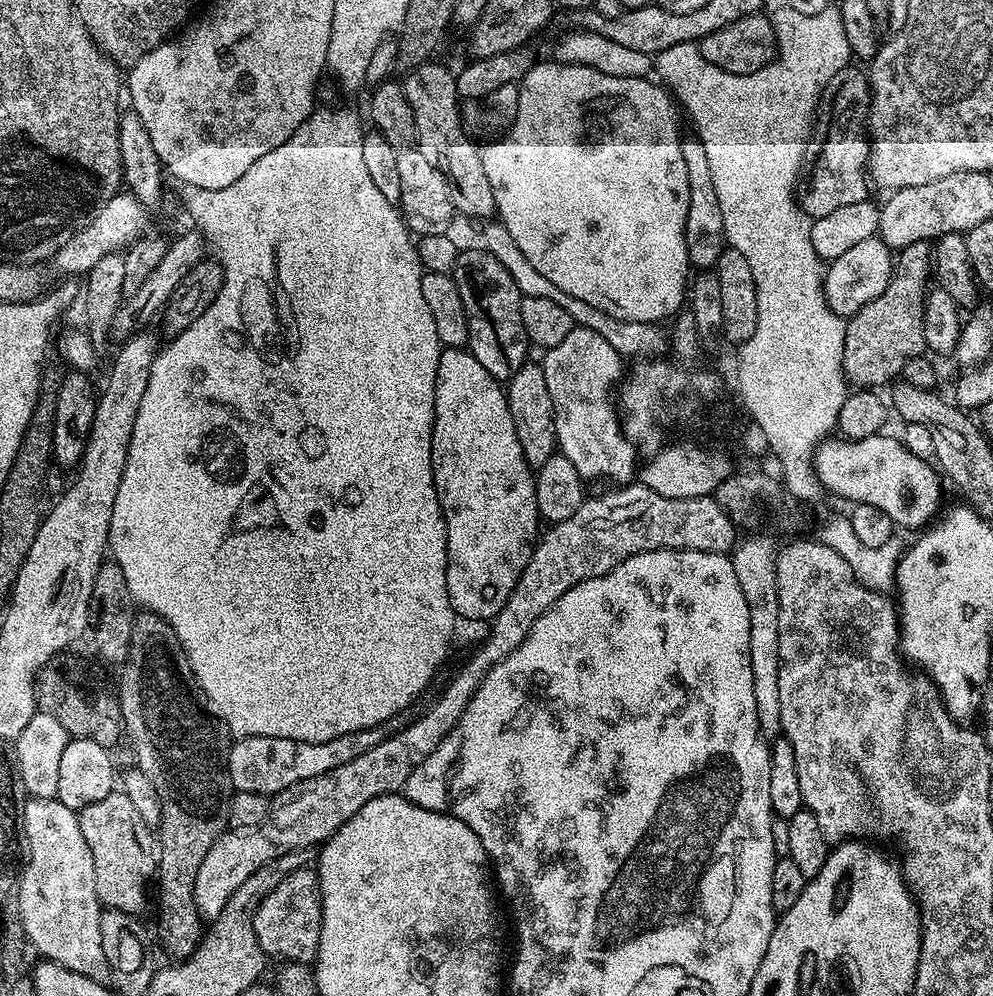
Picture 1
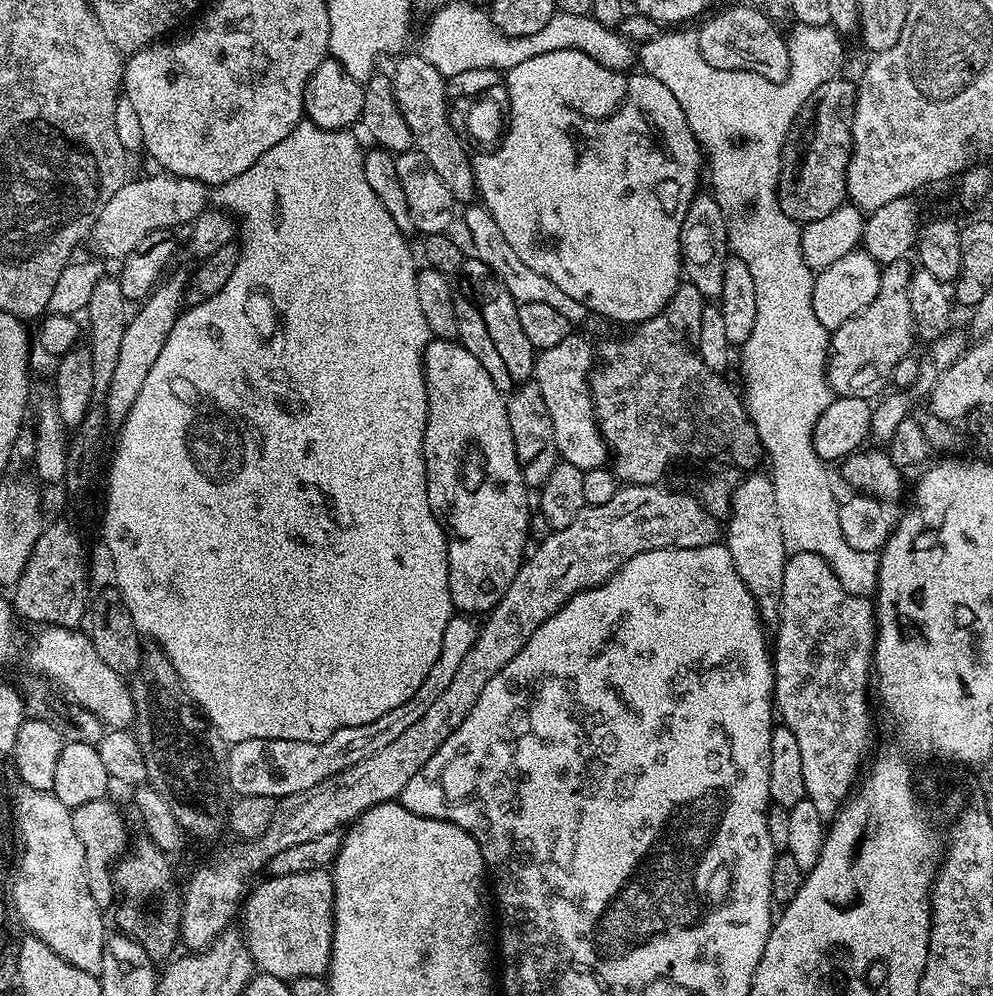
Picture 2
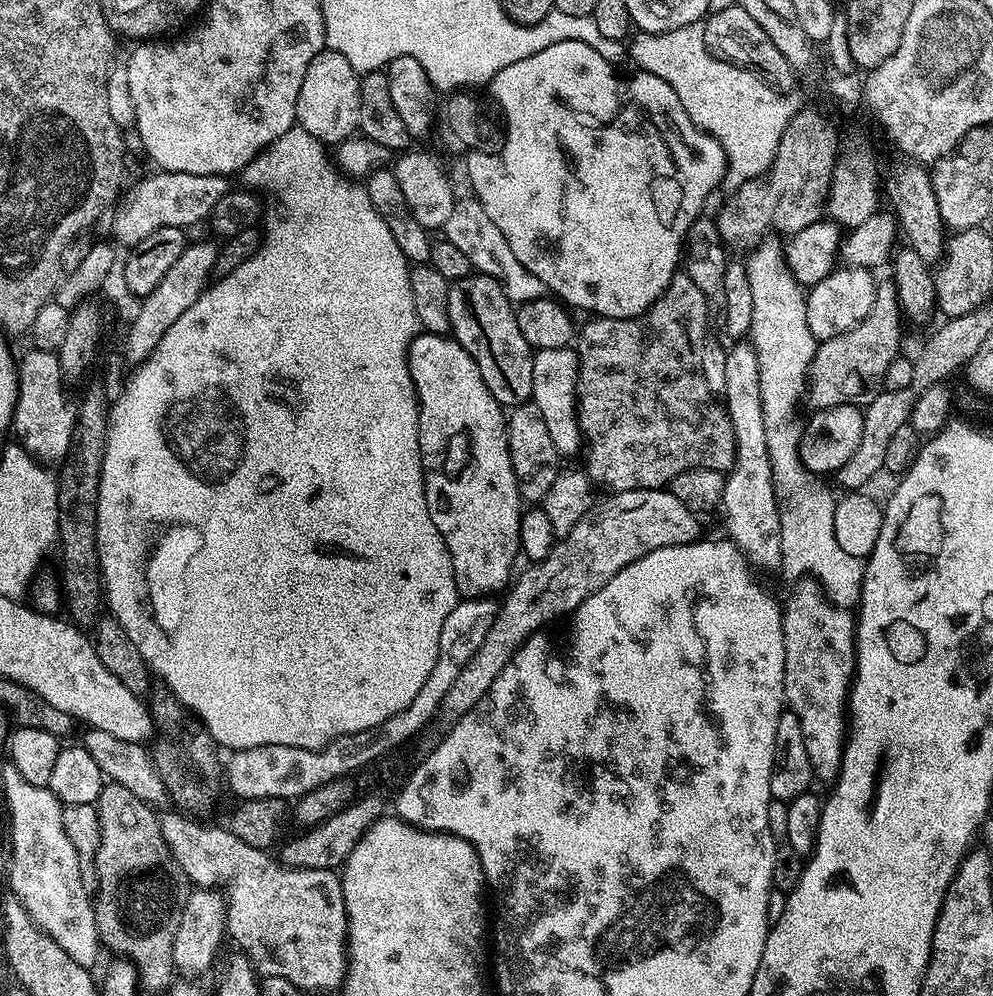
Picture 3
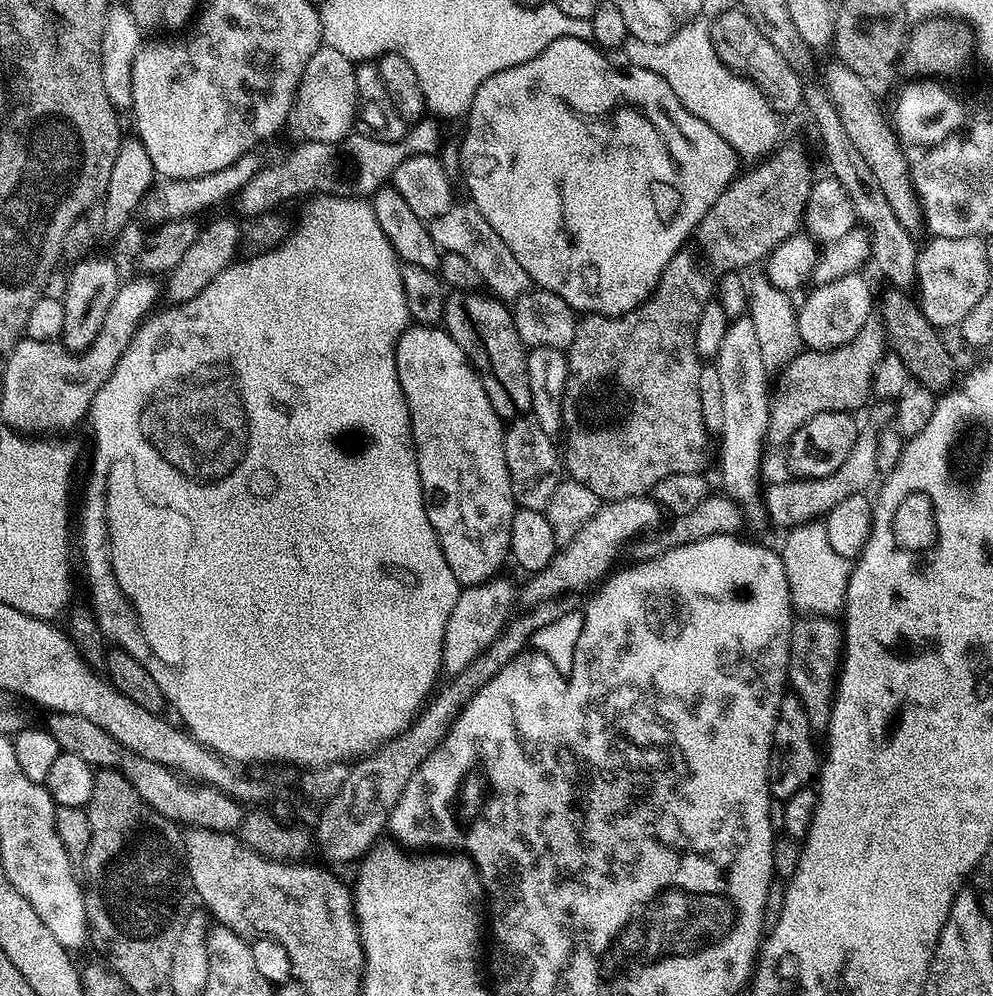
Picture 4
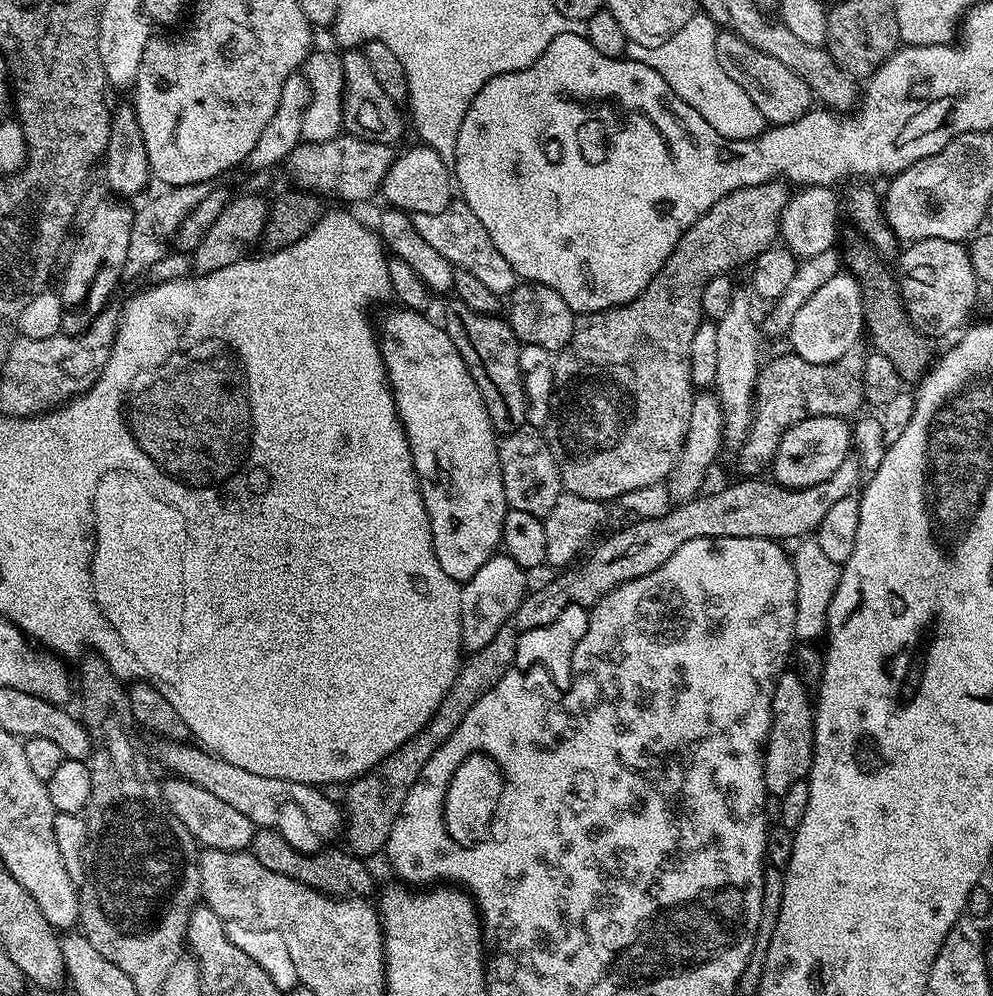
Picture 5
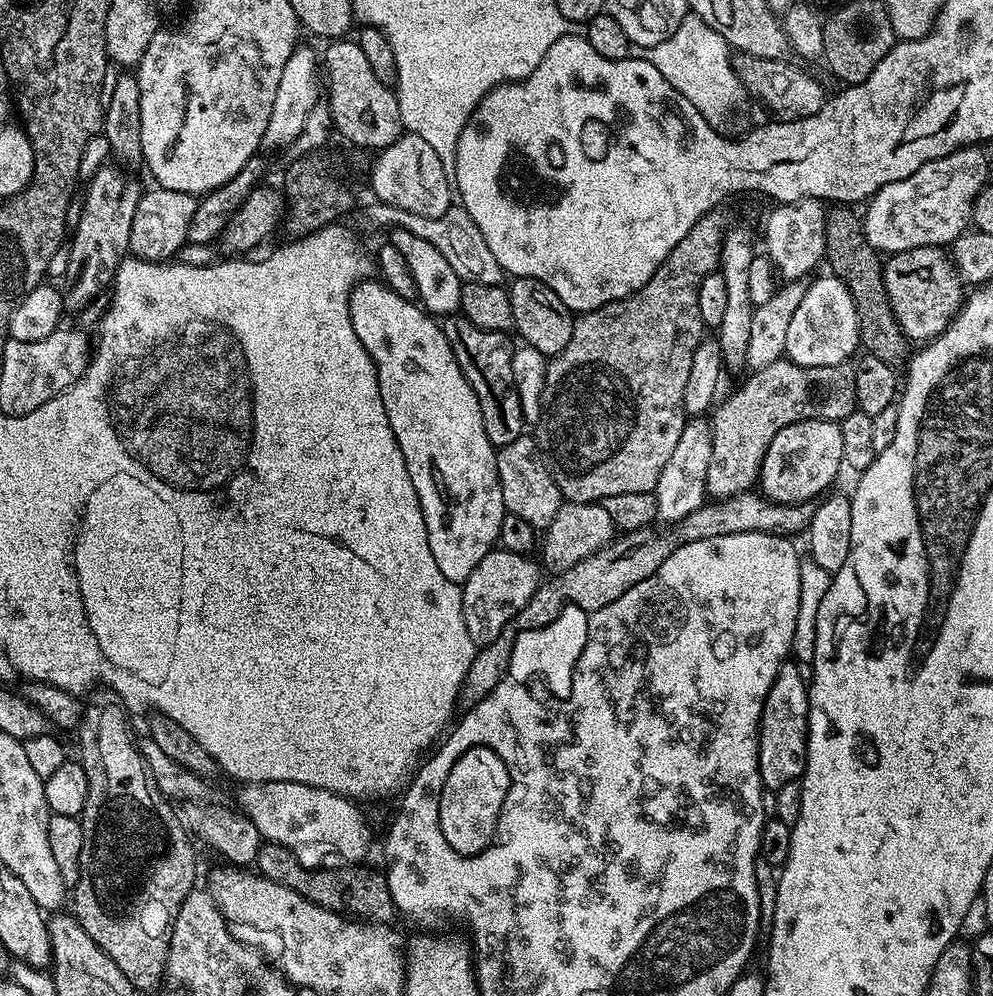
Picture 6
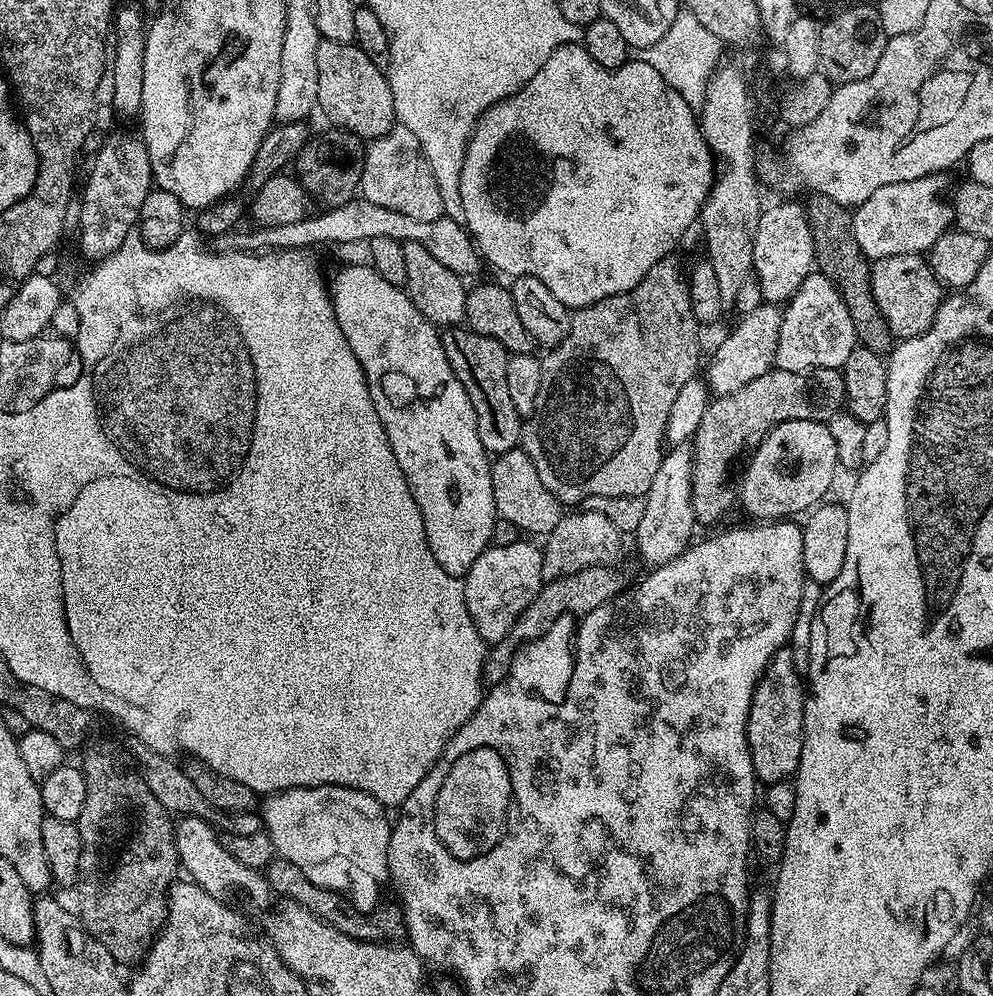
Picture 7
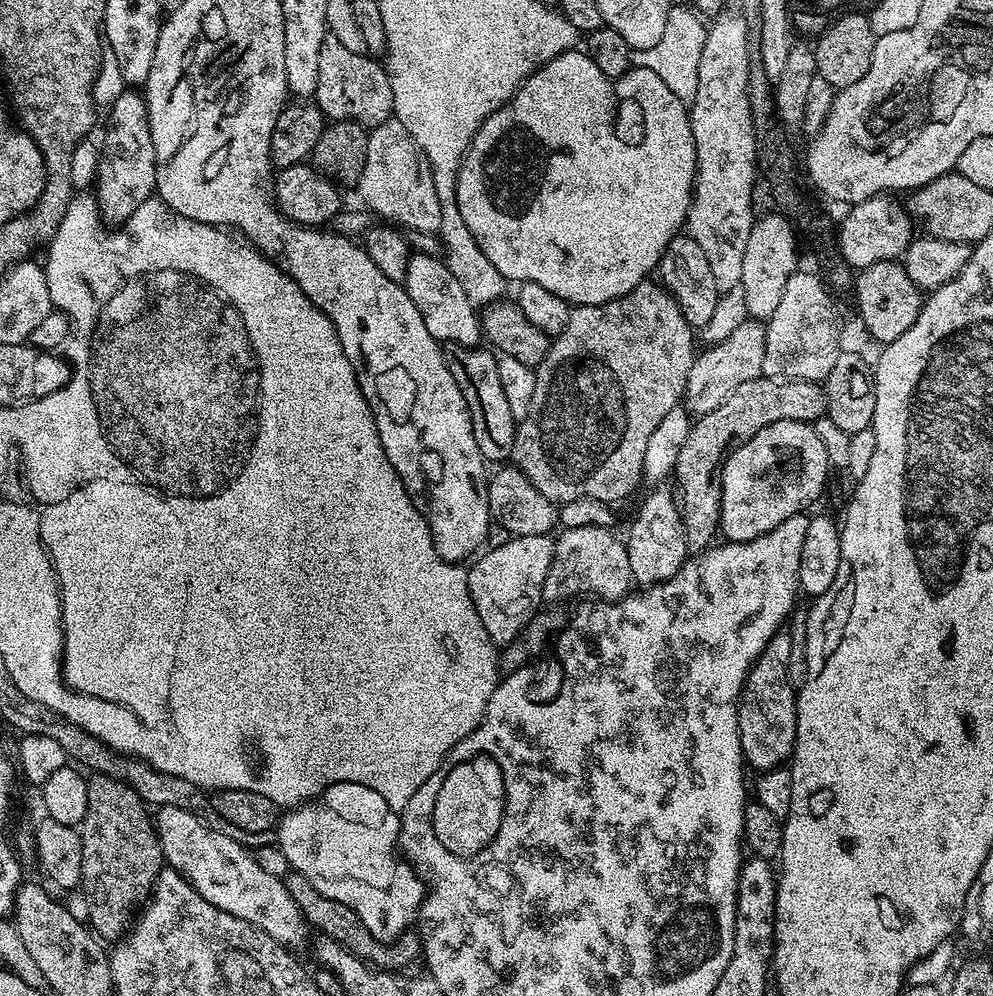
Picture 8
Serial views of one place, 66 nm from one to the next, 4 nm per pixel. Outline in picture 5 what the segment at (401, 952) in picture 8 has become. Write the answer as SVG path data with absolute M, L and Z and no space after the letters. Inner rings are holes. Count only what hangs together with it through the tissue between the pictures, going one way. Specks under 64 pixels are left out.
M261 828L256 831L252 839L251 854L266 866L266 870L274 870L274 874L286 874L286 878L294 878L311 888L317 888L327 896L337 898L364 898L372 888L372 872L367 868L365 861L359 856L344 852L332 852L333 850L321 850L311 854L305 854L297 850L282 834L278 834L269 828Z

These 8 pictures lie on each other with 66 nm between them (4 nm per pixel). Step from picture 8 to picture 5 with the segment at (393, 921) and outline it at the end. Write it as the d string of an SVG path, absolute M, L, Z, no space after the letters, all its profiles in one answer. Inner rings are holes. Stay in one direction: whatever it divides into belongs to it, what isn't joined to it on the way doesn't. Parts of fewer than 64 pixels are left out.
M161 739L156 748L156 756L161 764L170 768L175 777L194 782L202 790L210 790L222 802L234 806L241 814L246 814L257 829L269 828L297 850L305 854L318 852L329 847L328 844L342 832L342 808L327 796L327 791L310 784L299 784L282 778L262 778L262 774L250 774L242 766L230 766L222 758L192 742Z

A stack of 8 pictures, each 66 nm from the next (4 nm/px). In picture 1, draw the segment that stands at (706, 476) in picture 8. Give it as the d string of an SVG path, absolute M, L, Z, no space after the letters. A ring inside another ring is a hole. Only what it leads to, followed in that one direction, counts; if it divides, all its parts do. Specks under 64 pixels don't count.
M919 240L899 249L892 266L892 277L886 282L886 290L882 290L882 294L878 294L874 302L862 306L862 310L855 312L845 323L842 366L844 378L849 385L860 390L880 390L883 384L891 385L903 373L906 362L910 362L910 358L921 355L925 351L924 298L930 288L931 272L932 252L929 241Z

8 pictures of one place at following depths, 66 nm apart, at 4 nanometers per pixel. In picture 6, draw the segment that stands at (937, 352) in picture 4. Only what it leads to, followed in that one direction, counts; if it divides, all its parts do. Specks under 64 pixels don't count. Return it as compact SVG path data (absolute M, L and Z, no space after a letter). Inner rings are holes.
M833 205L827 209L824 217L824 229L826 230L826 246L824 247L825 261L829 264L829 271L840 278L851 296L854 298L855 312L858 314L859 336L861 347L874 357L882 358L887 364L897 365L907 357L909 343L906 335L897 324L893 316L892 307L885 294L883 261L879 252L868 242L863 229L861 217L853 213L851 207L845 205Z

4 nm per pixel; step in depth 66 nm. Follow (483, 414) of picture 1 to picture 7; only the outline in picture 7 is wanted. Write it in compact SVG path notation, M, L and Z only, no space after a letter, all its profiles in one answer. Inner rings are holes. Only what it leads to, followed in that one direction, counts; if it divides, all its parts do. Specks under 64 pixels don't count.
M367 263L348 264L345 268L337 270L333 280L331 277L330 295L332 309L338 318L338 326L342 326L342 334L346 334L346 342L350 342L350 350L354 350L354 358L358 358L364 371L364 377L370 390L370 398L374 402L374 410L378 410L378 418L386 430L390 450L394 450L394 458L398 458L398 466L410 486L410 494L414 498L414 502L418 502L418 510L422 514L422 522L426 526L426 542L430 542L430 554L434 554L434 562L438 562L438 566L442 566L442 570L446 570L446 574L463 578L467 576L470 566L474 566L474 562L478 562L480 555L488 551L492 544L492 531L497 520L490 454L484 449L478 438L478 422L474 414L474 406L470 402L470 394L466 394L466 386L462 386L462 382L458 382L458 378L446 358L446 350L440 341L437 325L430 323L417 310L407 291L401 285L386 282L386 278L382 278L382 274L375 272Z

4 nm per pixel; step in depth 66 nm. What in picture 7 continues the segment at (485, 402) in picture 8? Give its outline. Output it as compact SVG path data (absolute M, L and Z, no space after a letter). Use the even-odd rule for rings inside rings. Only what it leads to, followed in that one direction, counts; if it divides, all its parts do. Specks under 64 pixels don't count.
M467 326L445 327L440 332L440 341L458 382L462 382L462 386L466 386L466 394L470 394L478 422L478 438L484 449L489 454L499 454L517 447L520 443L522 418L518 410L514 410L510 386L506 383L509 352L494 342L494 338L486 338Z

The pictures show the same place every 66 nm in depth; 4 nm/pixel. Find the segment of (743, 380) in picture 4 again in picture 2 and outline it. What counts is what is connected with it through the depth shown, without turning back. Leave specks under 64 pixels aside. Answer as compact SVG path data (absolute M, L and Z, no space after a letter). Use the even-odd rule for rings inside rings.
M753 471L733 491L732 510L726 519L726 547L738 578L746 582L746 590L750 590L760 611L760 621L765 629L775 629L780 622L782 582L790 553L782 542L782 522L778 518L778 502L774 502L771 475Z

